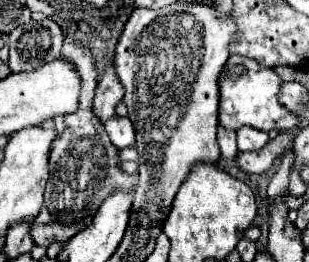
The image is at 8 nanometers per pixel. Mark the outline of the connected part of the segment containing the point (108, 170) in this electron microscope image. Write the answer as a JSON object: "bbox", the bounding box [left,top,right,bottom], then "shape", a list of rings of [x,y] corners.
{"bbox":[31,37,133,245],"shape":[[[65,37],[63,55],[67,59],[75,59],[75,65],[79,67],[79,75],[83,79],[83,91],[79,97],[79,111],[65,115],[67,131],[55,139],[55,147],[51,147],[51,179],[47,181],[45,191],[45,203],[39,211],[39,215],[33,221],[31,235],[35,243],[39,245],[51,245],[51,241],[69,241],[75,233],[79,233],[83,227],[87,227],[103,203],[107,195],[111,195],[113,189],[131,189],[133,177],[119,171],[117,163],[117,149],[107,139],[107,133],[103,129],[103,123],[95,119],[91,105],[93,95],[97,87],[97,71],[93,65],[93,55],[83,49],[73,39]]]}

